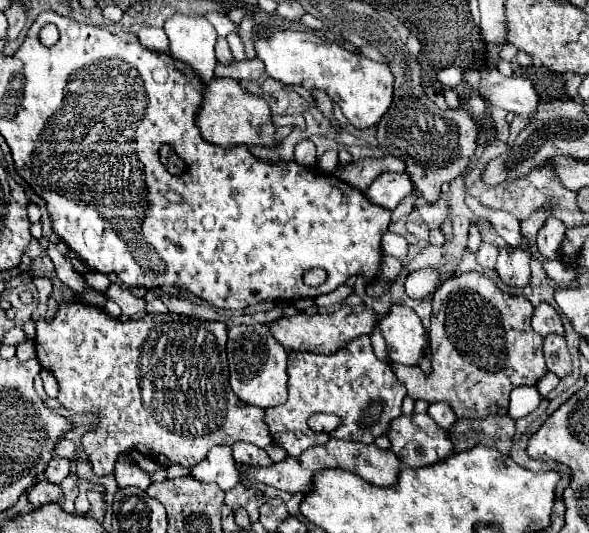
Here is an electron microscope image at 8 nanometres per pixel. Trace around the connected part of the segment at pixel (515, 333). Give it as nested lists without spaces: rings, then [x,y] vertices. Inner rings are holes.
[[[463,273],[459,277],[443,283],[433,297],[433,315],[431,315],[431,355],[433,355],[433,373],[425,377],[425,383],[419,383],[419,369],[397,365],[395,375],[405,383],[407,395],[413,399],[425,399],[429,403],[447,401],[457,417],[465,419],[485,419],[489,415],[507,415],[509,411],[509,393],[521,385],[535,385],[545,373],[543,359],[543,337],[531,329],[533,305],[523,295],[511,295],[501,291],[487,275],[483,273]]]

